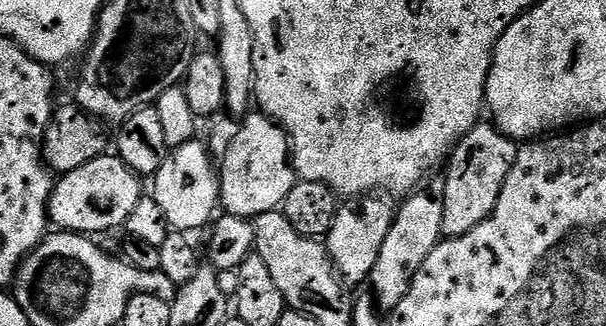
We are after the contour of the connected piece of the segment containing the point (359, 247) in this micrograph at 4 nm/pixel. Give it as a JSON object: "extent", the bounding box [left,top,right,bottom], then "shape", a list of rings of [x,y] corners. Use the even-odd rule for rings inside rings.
{"extent":[326,197,394,284],"shape":[[[356,197],[337,210],[334,225],[330,225],[326,236],[328,256],[332,258],[332,265],[336,274],[345,284],[367,284],[372,277],[372,270],[378,261],[378,252],[382,250],[382,241],[386,241],[386,233],[390,233],[390,225],[394,214],[393,204],[388,204],[387,198]]]}

